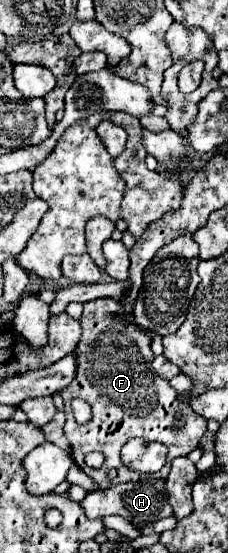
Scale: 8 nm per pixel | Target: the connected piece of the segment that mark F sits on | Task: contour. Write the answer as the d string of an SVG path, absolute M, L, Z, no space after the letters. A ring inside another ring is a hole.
M88 301L84 303L84 313L80 319L82 325L82 337L76 345L76 377L74 381L62 389L64 397L64 413L66 413L66 425L64 435L70 441L72 457L76 465L90 475L96 483L100 483L102 489L108 489L114 483L128 483L140 477L146 477L144 473L130 471L120 461L120 447L132 439L142 437L150 441L164 443L168 451L166 465L154 473L156 479L166 479L170 473L170 463L176 457L184 457L190 451L194 451L206 433L206 419L196 415L192 407L186 401L180 401L176 389L170 387L168 381L156 375L152 369L154 353L150 349L150 335L142 331L136 323L120 321L116 315L120 315L122 305L118 301ZM74 397L80 397L90 403L92 407L92 421L86 425L78 425L72 417L70 401ZM180 413L180 419L184 419L184 427L176 429L174 421ZM88 451L102 451L106 455L106 461L100 469L90 469L84 463L84 455ZM116 469L118 477L114 481L108 479L108 471Z

